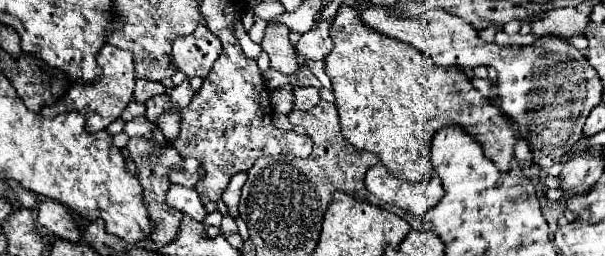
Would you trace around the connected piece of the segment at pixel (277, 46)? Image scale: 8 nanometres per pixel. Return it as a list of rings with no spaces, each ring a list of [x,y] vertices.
[[[269,22],[261,40],[261,48],[269,54],[269,64],[273,70],[283,74],[295,74],[299,70],[299,60],[295,48],[289,42],[289,30],[285,24]]]

